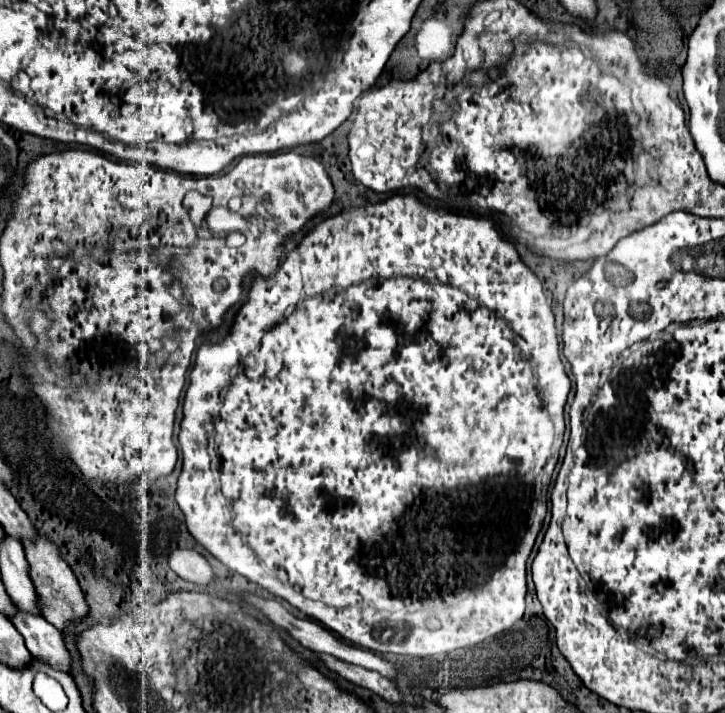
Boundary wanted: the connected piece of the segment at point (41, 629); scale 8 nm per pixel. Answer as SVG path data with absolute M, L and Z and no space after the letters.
M19 607L11 615L11 623L23 635L25 645L31 651L31 655L45 655L45 659L49 659L49 663L53 663L53 667L57 667L61 671L69 671L71 657L65 649L59 629L55 629L41 615L21 611Z

